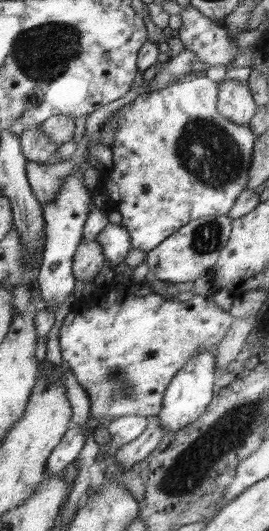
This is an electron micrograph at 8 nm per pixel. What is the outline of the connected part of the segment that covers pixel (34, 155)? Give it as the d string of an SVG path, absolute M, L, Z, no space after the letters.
M41 124L24 130L19 139L22 155L26 157L27 161L40 164L62 162L62 159L56 156L56 150L60 144L55 144L43 133Z

